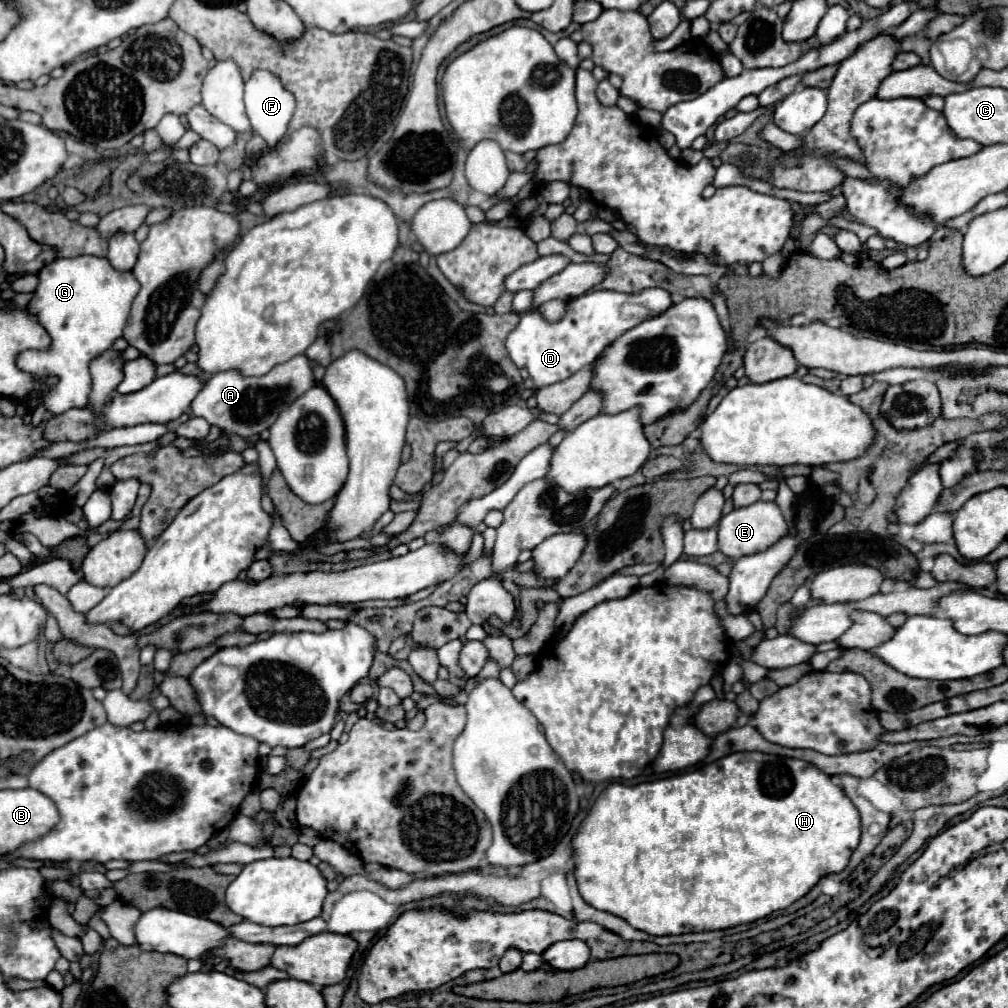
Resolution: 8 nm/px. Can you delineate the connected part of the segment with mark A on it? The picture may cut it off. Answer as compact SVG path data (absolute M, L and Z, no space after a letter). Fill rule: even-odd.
M297 354L283 364L275 364L265 376L259 378L243 376L239 370L217 372L193 400L191 414L203 416L209 424L215 424L225 432L237 432L239 436L249 438L269 428L273 420L277 420L279 412L297 400L297 396L305 394L313 384L313 370L305 354Z

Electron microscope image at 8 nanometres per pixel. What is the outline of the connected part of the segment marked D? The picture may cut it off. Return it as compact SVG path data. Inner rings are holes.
M647 288L637 294L623 294L611 290L591 290L567 304L565 318L551 324L537 310L521 314L519 326L507 338L511 360L519 368L527 368L535 388L543 388L569 378L583 366L593 364L607 346L633 326L663 314L673 306L671 294L663 288Z

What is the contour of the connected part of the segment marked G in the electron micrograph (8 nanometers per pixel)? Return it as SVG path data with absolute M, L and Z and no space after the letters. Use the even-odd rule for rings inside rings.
M75 256L75 258L57 258L53 264L47 264L39 272L39 286L35 290L35 296L29 302L29 310L39 318L43 328L51 334L51 348L35 352L27 350L19 356L19 368L25 372L35 374L37 378L47 378L47 376L59 376L59 384L55 384L47 396L45 396L45 408L51 414L57 412L67 412L69 408L83 408L87 406L87 396L91 388L89 380L89 360L93 356L99 356L105 352L117 338L123 336L123 328L127 326L129 312L133 298L139 292L139 282L133 276L133 272L121 272L115 270L107 258L99 256Z

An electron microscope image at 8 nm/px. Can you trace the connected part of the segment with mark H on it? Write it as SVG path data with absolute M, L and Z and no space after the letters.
M733 752L729 756L723 756L721 760L703 764L701 768L687 774L677 774L655 782L643 782L637 786L625 786L621 782L609 784L595 800L587 818L581 822L577 834L573 834L571 838L571 850L575 860L573 874L577 880L577 888L589 906L621 916L623 920L633 924L633 928L649 932L653 936L723 930L739 924L751 924L769 916L775 910L783 910L801 896L805 896L819 882L821 876L841 872L849 864L849 856L853 854L853 848L857 848L859 836L861 822L853 802L837 784L831 782L827 774L817 772L817 768L813 768L809 762L771 756L763 752Z

